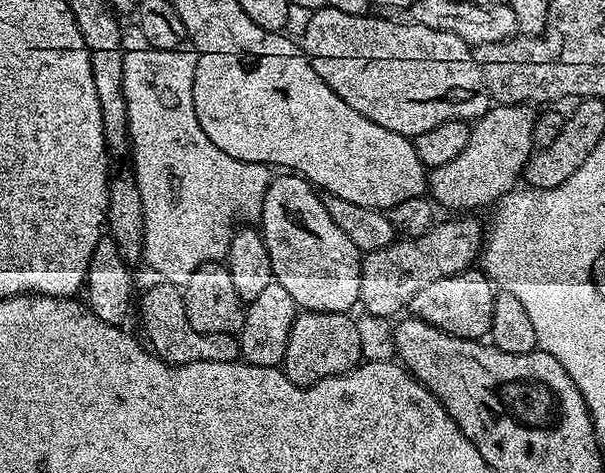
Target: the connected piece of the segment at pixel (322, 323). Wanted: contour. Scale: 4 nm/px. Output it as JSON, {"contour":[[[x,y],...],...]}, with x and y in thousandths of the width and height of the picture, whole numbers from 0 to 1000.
{"contour":[[[493,658],[481,689],[468,784],[481,810],[498,820],[534,808],[549,795],[567,795],[598,767],[593,740],[593,698],[582,666],[569,660]]]}

